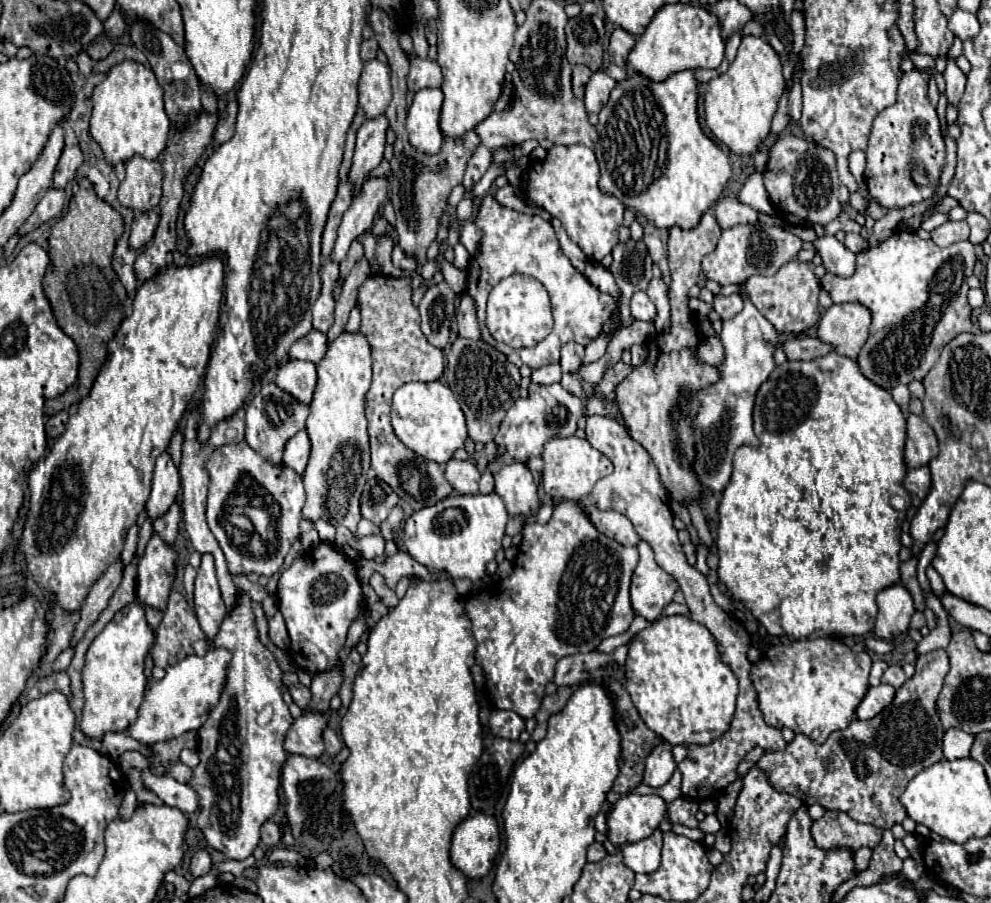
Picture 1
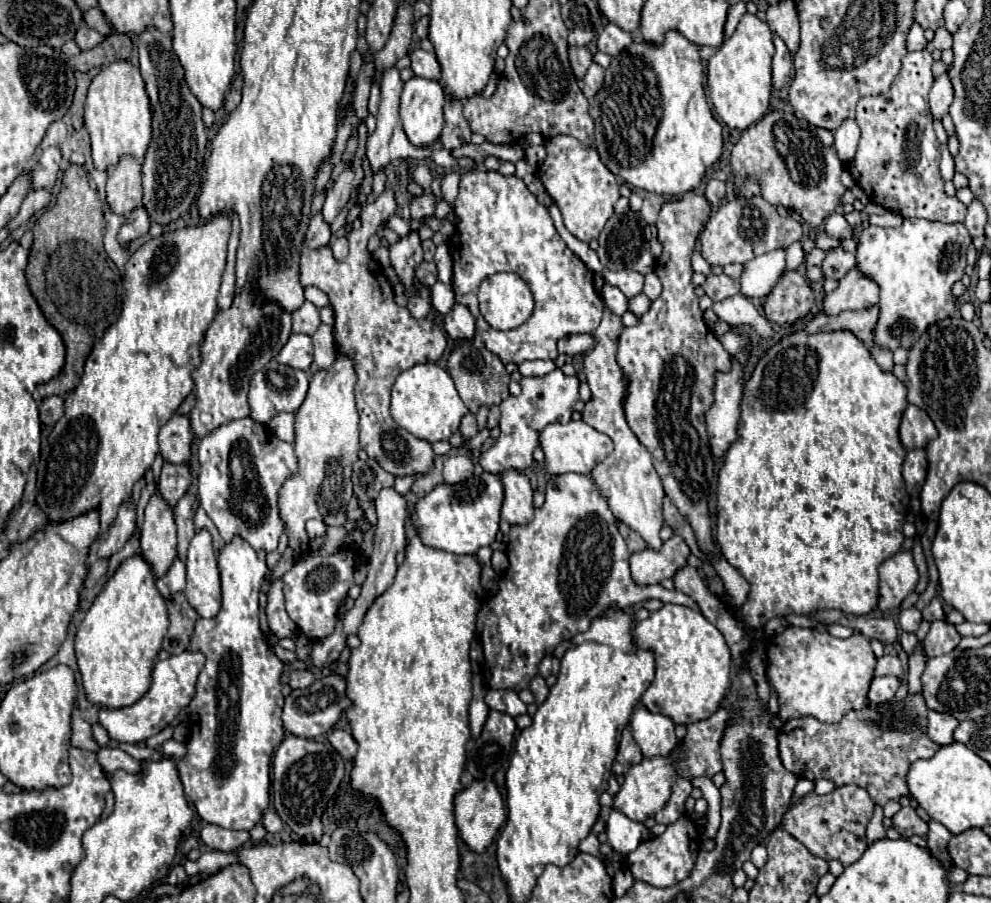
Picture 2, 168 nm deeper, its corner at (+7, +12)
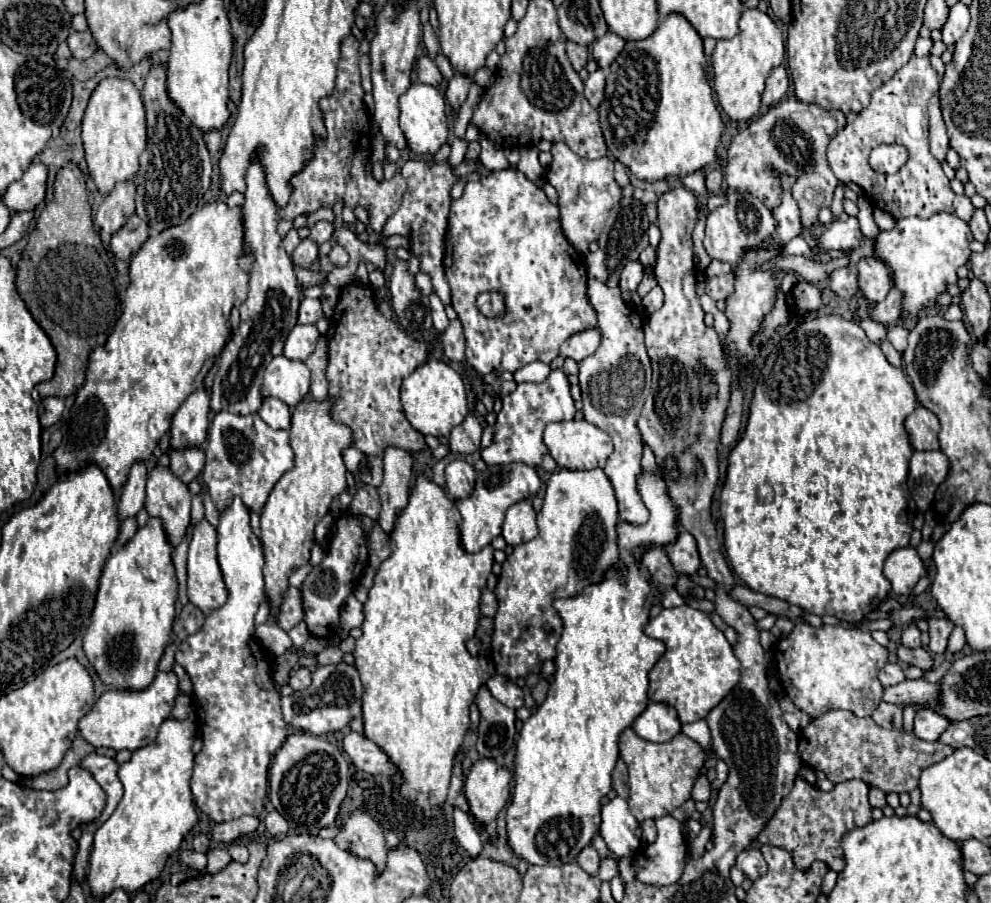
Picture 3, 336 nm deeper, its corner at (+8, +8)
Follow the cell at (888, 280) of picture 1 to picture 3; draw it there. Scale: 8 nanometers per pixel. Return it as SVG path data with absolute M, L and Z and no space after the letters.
M948 213L928 219L904 217L890 231L880 231L874 239L874 257L892 271L892 285L902 293L902 321L918 319L922 309L934 309L940 293L958 281L958 267L970 259L972 231L968 223Z

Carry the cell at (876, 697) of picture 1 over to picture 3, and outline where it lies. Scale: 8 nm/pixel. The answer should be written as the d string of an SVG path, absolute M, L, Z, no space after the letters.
M906 679L898 685L884 687L884 701L886 703L896 703L896 705L908 705L908 703L934 703L940 695L940 689L936 683L928 683L924 679Z

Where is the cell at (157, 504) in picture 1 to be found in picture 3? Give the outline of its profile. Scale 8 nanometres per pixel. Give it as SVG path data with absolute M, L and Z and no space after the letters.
M204 389L194 391L174 413L170 427L170 447L186 449L200 447L208 433L208 401L210 393Z

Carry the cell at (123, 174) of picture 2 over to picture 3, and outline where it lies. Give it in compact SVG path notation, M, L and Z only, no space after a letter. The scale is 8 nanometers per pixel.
M120 181L116 187L106 195L102 201L98 215L96 215L96 225L100 231L106 231L114 235L124 221L128 221L130 215L134 215L134 197L136 197L136 185L132 181Z

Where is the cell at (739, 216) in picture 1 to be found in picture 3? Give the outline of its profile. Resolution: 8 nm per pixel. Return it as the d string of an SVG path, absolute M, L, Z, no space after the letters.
M710 171L706 175L706 189L710 193L720 193L722 191L722 173L720 171Z

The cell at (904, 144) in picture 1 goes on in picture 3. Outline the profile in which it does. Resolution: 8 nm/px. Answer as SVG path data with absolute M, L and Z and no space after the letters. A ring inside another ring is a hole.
M914 57L896 71L896 75L872 93L870 105L864 107L852 125L846 125L828 145L828 163L842 183L856 183L864 197L894 219L900 217L932 217L936 213L950 213L962 221L970 221L974 207L966 195L956 195L944 175L940 161L930 153L926 107L932 95L938 93L940 77L930 67L928 57ZM882 143L896 143L906 147L908 161L896 175L880 175L868 165L868 155Z

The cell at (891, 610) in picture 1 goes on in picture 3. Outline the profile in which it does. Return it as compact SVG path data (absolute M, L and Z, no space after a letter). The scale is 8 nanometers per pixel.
M912 547L892 551L884 563L884 577L890 581L894 595L910 593L924 573L924 563Z

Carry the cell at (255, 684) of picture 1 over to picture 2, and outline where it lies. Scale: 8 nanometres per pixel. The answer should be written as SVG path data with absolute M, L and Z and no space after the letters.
M241 537L225 543L217 555L223 603L215 617L199 617L187 651L201 651L205 655L205 667L197 679L197 693L189 705L191 709L191 733L187 741L187 755L179 759L179 777L185 787L185 795L193 801L199 817L207 823L225 829L251 829L259 823L263 811L269 805L269 763L277 745L285 737L281 711L281 671L283 661L267 645L259 627L259 589L267 573L265 561L261 561L255 549Z

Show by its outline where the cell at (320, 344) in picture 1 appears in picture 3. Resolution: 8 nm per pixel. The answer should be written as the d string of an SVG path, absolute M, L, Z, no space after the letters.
M302 299L300 311L298 311L298 323L300 325L314 325L322 317L320 299Z

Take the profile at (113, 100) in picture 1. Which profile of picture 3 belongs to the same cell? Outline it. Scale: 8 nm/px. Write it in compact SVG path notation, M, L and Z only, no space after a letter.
M108 77L98 83L82 119L82 141L90 177L100 193L110 193L118 181L134 177L138 157L146 149L146 113L140 91L130 79Z

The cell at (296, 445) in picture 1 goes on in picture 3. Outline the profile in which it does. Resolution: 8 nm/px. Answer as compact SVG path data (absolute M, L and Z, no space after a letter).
M268 399L262 403L258 415L272 429L290 429L290 409L280 399Z

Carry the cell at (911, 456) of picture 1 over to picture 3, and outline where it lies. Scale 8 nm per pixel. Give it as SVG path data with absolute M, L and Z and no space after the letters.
M916 407L914 413L906 417L904 429L908 433L912 449L916 449L916 451L932 451L932 449L940 447L938 445L940 423L938 423L938 417L928 409Z

